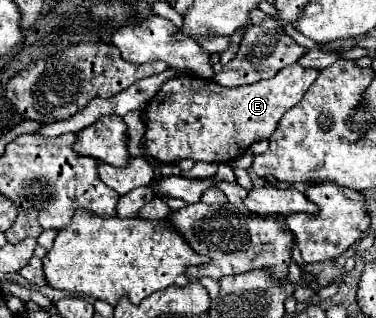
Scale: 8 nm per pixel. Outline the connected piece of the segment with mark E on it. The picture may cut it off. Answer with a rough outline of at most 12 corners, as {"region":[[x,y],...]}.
{"region":[[318,70],[246,86],[166,80],[142,110],[158,162],[232,162]]}

